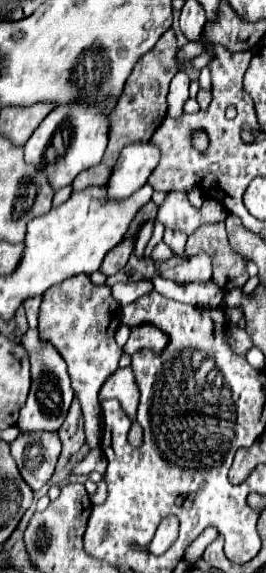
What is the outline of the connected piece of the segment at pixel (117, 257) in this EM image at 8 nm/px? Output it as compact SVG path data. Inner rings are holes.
M123 239L121 245L117 245L117 249L111 249L107 255L105 255L105 261L101 265L101 273L105 277L109 275L115 275L119 269L123 269L127 265L127 259L129 255L133 253L133 241L131 239Z

